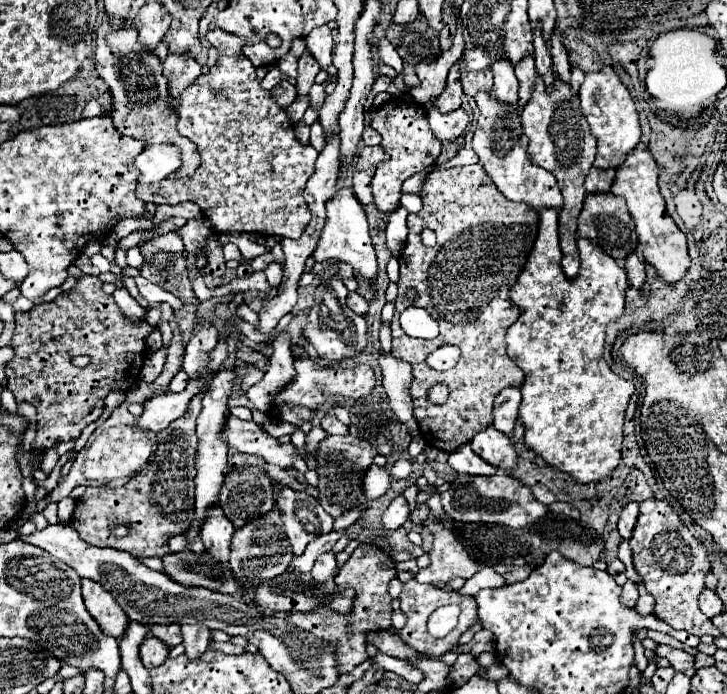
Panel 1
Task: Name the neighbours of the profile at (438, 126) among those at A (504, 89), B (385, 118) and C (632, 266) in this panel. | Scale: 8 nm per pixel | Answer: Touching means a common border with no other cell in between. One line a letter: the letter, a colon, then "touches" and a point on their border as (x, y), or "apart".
A: apart
B: touches (430, 128)
C: apart

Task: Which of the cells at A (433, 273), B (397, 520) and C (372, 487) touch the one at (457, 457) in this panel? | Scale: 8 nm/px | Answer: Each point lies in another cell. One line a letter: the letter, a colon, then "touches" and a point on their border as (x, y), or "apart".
A: touches (459, 446)
B: apart
C: apart

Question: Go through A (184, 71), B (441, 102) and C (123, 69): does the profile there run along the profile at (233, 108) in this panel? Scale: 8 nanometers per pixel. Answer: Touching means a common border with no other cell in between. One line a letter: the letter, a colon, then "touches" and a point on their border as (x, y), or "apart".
A: touches (184, 89)
B: apart
C: touches (191, 143)

